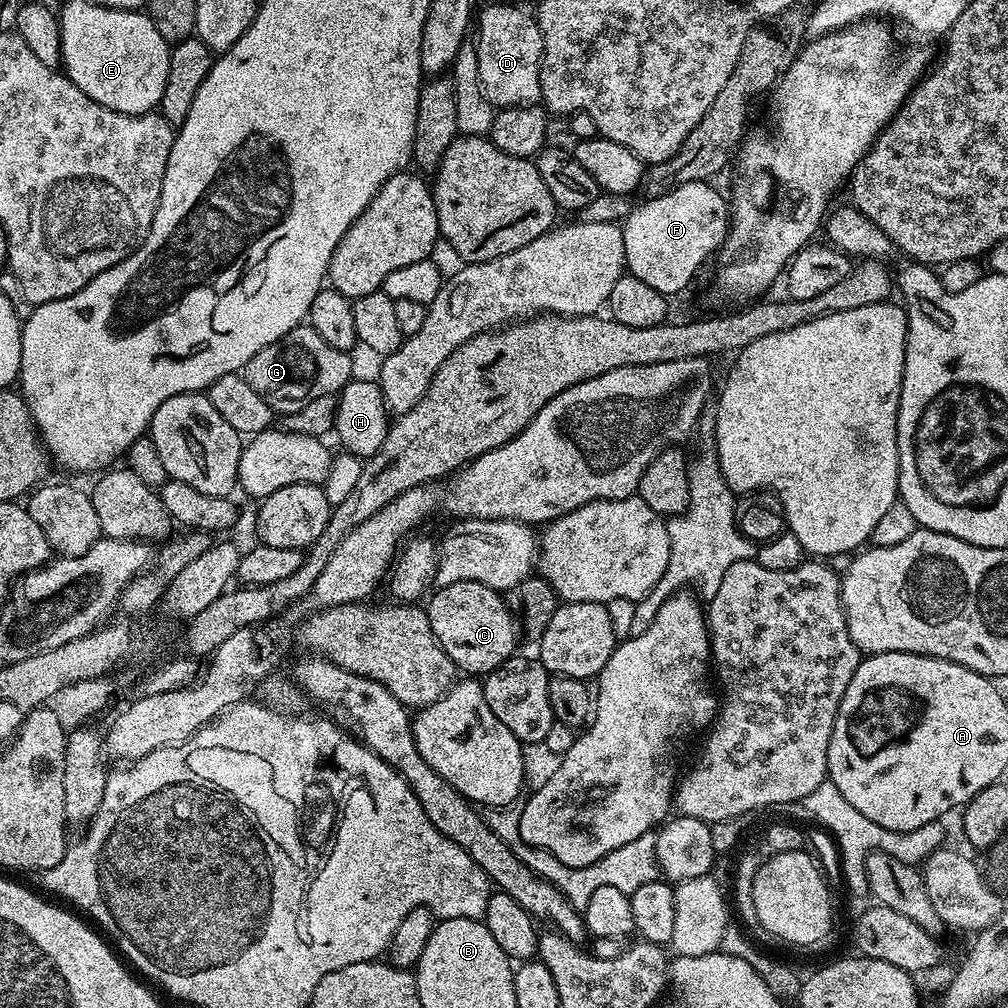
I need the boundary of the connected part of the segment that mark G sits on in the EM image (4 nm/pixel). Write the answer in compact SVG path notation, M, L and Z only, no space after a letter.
M301 326L278 338L278 342L270 342L270 346L258 350L258 354L246 362L242 374L250 387L266 398L273 413L283 414L302 410L302 406L314 402L314 398L336 396L353 379L352 358L347 352L334 350L334 346L310 326Z

